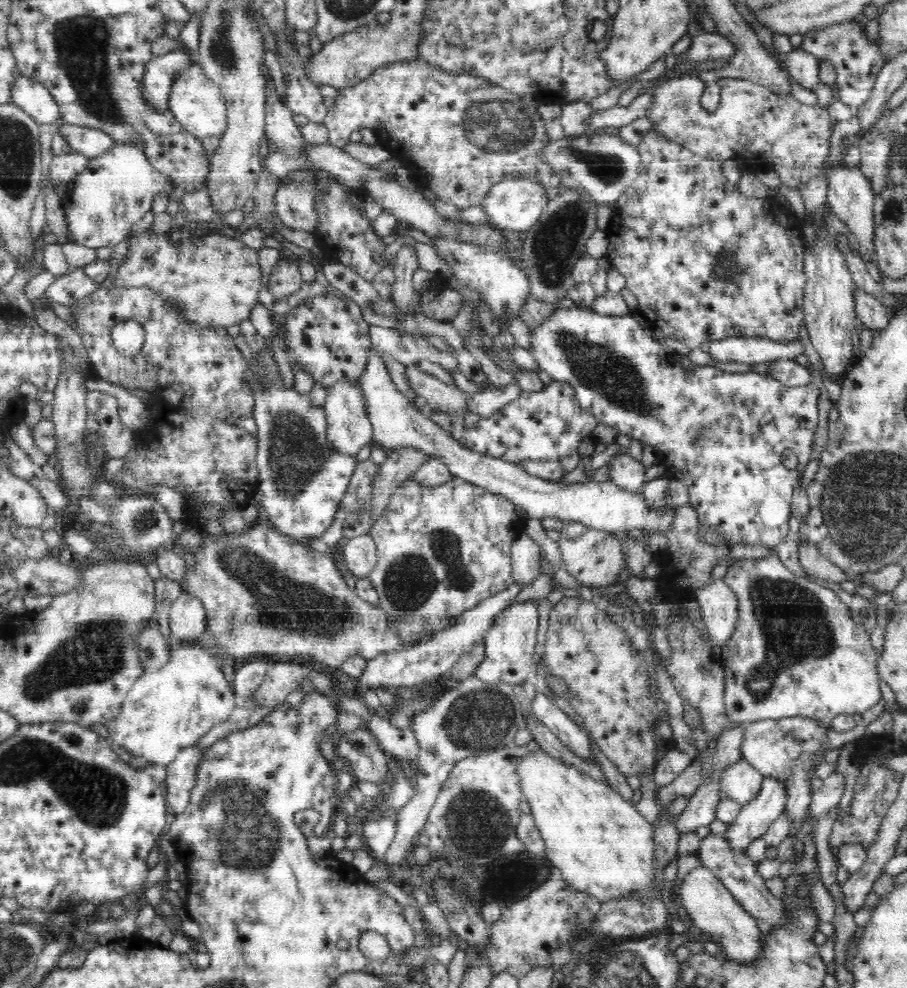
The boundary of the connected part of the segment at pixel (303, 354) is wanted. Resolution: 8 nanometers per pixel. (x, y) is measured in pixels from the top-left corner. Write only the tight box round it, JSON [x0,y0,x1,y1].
[284,293,371,390]

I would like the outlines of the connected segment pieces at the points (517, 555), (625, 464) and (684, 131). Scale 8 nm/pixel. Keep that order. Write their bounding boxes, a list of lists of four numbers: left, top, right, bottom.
[[511,532,541,586],[610,454,646,492],[645,75,833,190]]

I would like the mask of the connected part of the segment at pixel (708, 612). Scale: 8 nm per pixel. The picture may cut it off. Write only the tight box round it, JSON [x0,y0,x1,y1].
[696,580,739,646]

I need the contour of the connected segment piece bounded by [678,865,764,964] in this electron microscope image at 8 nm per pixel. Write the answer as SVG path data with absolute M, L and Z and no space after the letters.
M702 865L688 872L680 884L678 894L691 922L701 928L703 932L718 938L727 958L740 964L752 964L760 958L764 946L762 932L756 925L756 919L744 911L731 892L714 877L714 873L710 869Z

